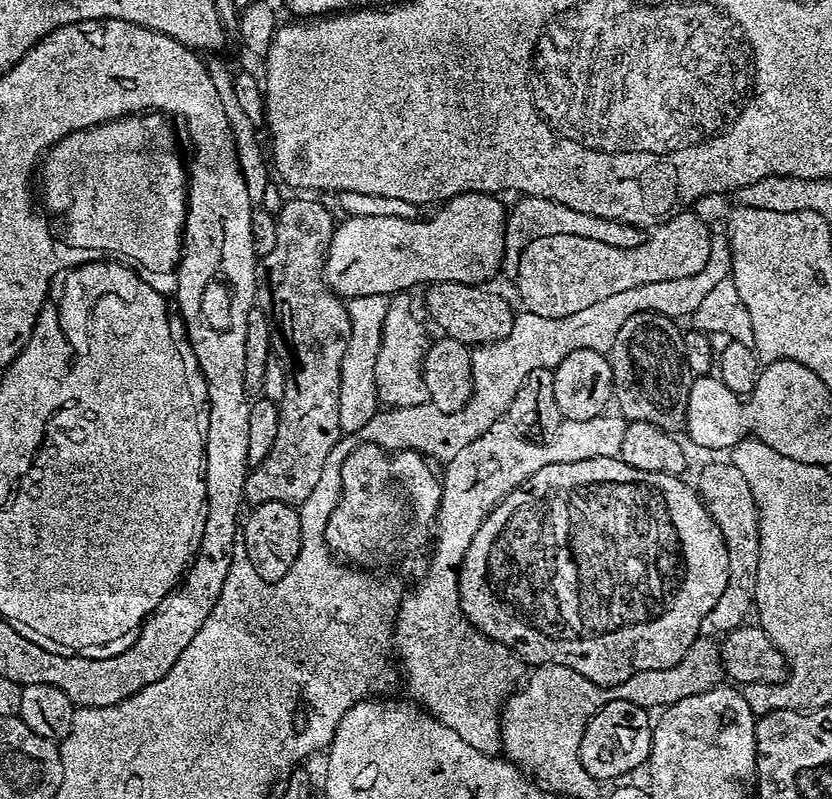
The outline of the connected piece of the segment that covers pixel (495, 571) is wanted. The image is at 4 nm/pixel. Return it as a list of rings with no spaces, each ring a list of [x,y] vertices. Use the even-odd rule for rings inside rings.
[[[607,456],[542,466],[542,470],[528,477],[526,486],[515,488],[488,511],[482,526],[478,526],[478,532],[470,538],[470,546],[456,577],[465,618],[484,636],[515,652],[525,665],[566,666],[590,678],[590,682],[611,686],[626,682],[626,678],[642,670],[662,670],[682,662],[686,650],[690,650],[692,643],[701,635],[700,627],[705,627],[710,610],[714,610],[718,598],[722,598],[722,590],[726,590],[726,582],[730,578],[730,554],[726,550],[722,530],[689,481],[687,484],[680,476],[638,470],[622,459]]]

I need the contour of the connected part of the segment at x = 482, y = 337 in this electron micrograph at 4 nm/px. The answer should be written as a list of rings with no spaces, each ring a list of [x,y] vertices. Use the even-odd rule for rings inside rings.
[[[437,280],[423,289],[427,319],[437,324],[443,335],[469,346],[491,344],[493,340],[506,338],[512,332],[514,311],[504,296],[491,292],[488,286],[463,284],[449,280]]]

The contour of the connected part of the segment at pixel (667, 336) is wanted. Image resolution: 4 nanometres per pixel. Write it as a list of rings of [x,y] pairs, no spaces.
[[[639,312],[634,314],[634,318],[626,318],[626,323],[622,325],[622,330],[618,330],[618,338],[614,338],[610,349],[612,379],[618,389],[618,400],[620,396],[619,415],[629,422],[650,422],[671,433],[675,433],[676,428],[680,430],[685,427],[687,404],[694,379],[684,352],[685,333],[676,324],[679,323],[670,316],[657,312]]]

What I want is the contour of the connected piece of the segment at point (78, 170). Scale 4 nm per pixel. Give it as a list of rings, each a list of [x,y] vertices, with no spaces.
[[[155,110],[118,116],[103,124],[79,128],[47,149],[38,168],[38,192],[44,195],[43,207],[53,217],[64,219],[64,236],[74,247],[93,248],[96,254],[115,254],[152,272],[171,273],[179,265],[188,222],[190,176],[185,161],[180,161],[176,136],[168,120],[167,115]]]

